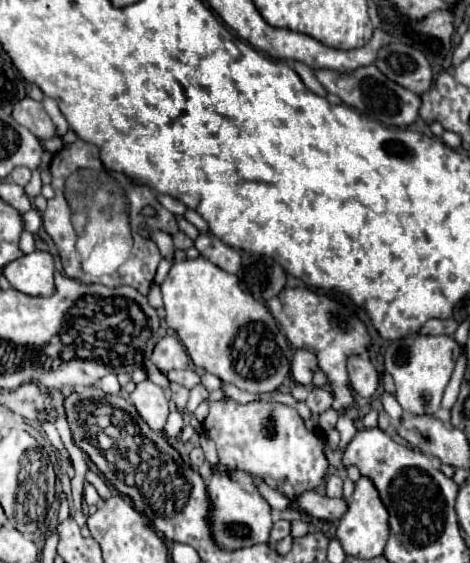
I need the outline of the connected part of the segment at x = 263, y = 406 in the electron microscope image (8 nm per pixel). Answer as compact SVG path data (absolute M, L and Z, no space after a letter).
M234 400L210 402L210 412L204 420L204 430L214 440L222 464L262 478L270 488L278 490L280 494L284 494L290 500L294 500L296 496L300 496L306 490L314 490L326 474L328 462L322 452L324 440L322 440L322 436L316 436L306 430L300 414L292 406L284 406L278 402L264 402L264 400L252 402L252 404L238 404Z

